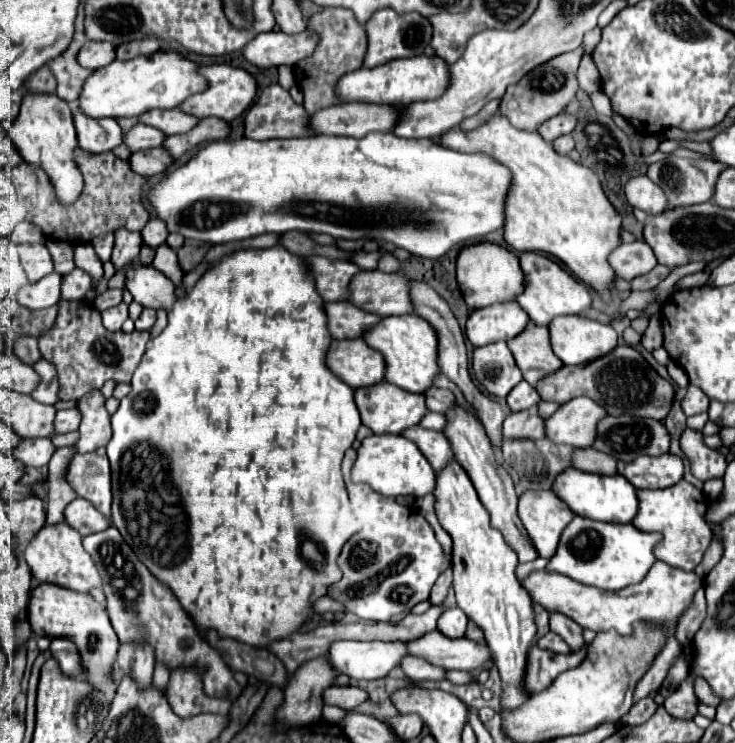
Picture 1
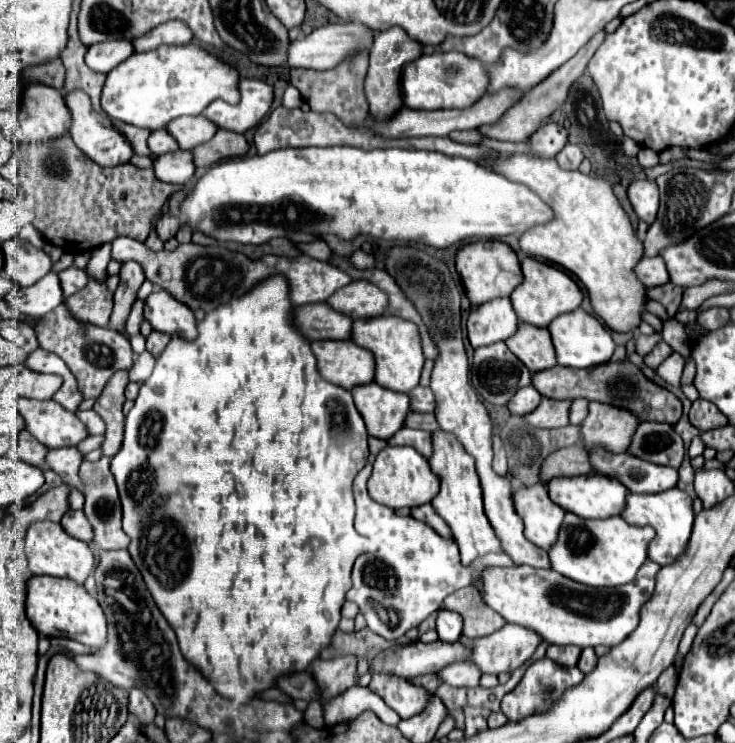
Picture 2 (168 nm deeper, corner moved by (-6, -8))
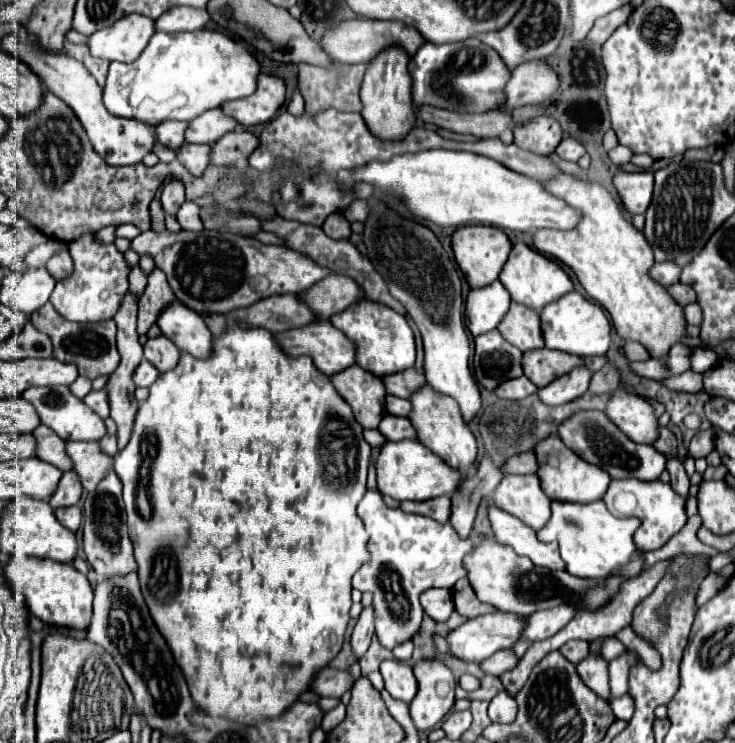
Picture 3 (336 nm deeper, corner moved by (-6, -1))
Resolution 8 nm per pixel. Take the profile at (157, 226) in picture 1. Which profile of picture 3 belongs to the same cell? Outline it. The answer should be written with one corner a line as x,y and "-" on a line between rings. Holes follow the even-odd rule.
169,178
169,182
165,182
163,186
163,196
161,196
163,208
169,214
177,214
179,206
185,202
185,186
179,178

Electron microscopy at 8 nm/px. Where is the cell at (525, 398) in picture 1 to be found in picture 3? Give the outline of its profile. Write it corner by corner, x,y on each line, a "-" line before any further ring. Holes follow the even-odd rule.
525,376
521,378
511,378
507,382
503,382
503,386
499,386
495,390
495,396
497,398
505,398
505,400
521,400
521,398
527,398
531,394
535,394
539,388

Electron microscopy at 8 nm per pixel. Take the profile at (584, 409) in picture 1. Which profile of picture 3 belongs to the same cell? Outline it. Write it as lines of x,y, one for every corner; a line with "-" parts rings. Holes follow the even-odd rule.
617,390
605,414
637,444
653,444
659,438
659,422
653,406
635,394

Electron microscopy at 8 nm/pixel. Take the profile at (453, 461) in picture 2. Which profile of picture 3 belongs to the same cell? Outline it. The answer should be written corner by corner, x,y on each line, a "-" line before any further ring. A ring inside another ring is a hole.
423,384
423,390
417,390
409,398
409,402
411,402
409,420
417,430
417,440
421,444
425,444
427,448
431,448
449,466
457,468
465,480
473,466
473,460
477,456
477,444
475,444
475,436
471,434
463,416
459,414
459,406
455,406
455,400
447,398
447,394
435,394
435,390
431,390
431,386

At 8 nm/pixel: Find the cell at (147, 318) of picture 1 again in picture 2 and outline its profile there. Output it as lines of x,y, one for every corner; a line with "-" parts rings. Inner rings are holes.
151,331
151,335
147,337
147,351
153,353
155,357
165,349
165,345
171,341
169,333
159,333
159,331

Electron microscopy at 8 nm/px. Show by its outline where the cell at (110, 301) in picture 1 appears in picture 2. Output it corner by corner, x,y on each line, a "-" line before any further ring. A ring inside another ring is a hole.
89,277
87,289
81,289
73,297
67,297
65,303
69,305
71,313
75,313
75,319
99,327
109,325
109,317
113,311
113,295
107,291
107,285
97,283
92,277

